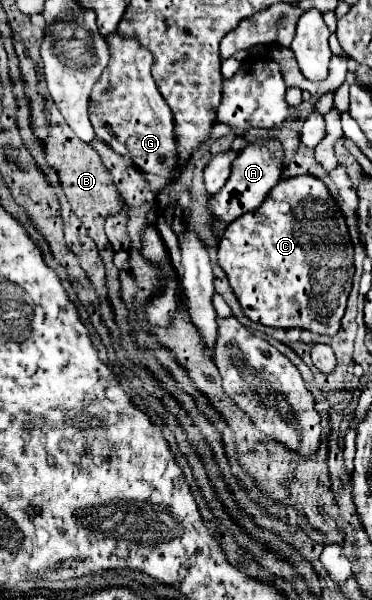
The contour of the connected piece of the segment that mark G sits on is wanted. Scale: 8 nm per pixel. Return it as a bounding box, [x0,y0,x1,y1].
[89,32,179,180]

